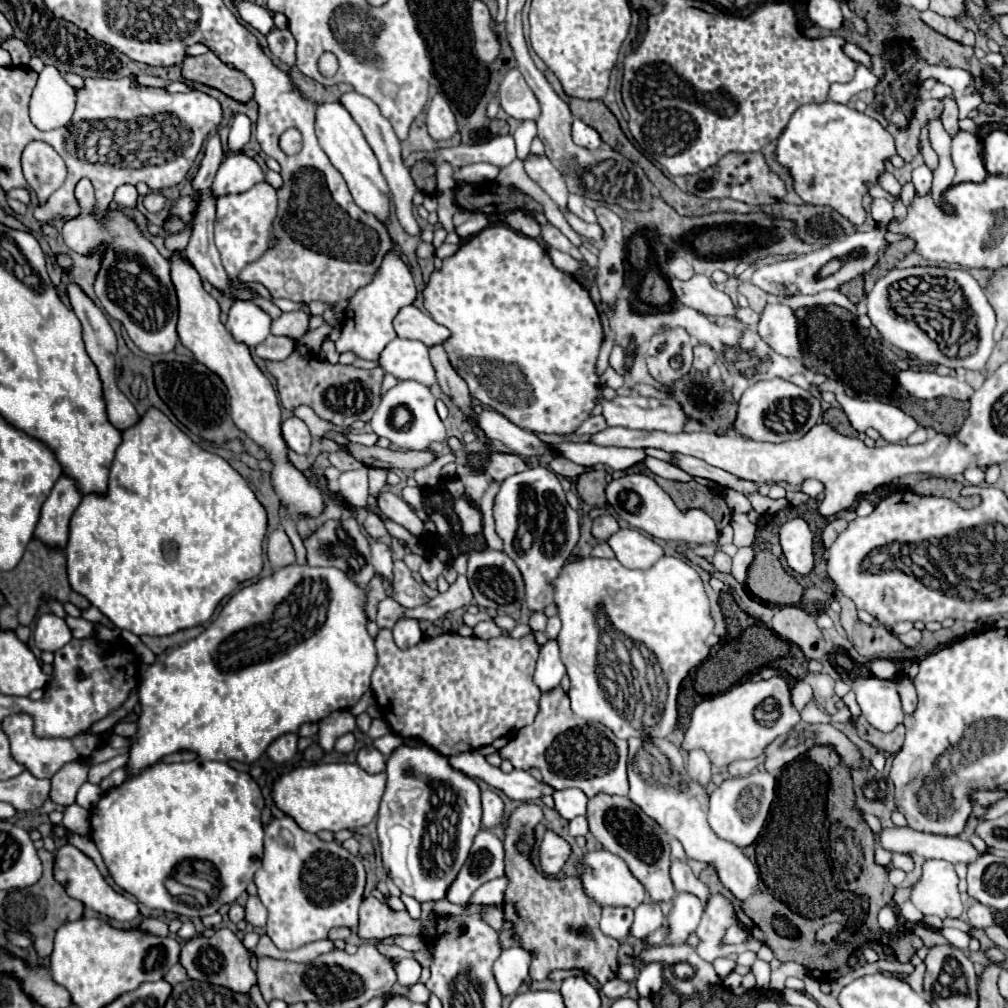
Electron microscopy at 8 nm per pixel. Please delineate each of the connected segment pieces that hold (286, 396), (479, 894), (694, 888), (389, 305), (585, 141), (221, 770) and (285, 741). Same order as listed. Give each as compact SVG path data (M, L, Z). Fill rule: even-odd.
M298 349L284 361L270 361L266 363L268 371L276 379L276 389L280 395L280 403L286 409L294 409L296 405L308 405L314 413L330 421L334 425L352 425L354 421L368 423L382 401L382 379L384 371L380 367L374 369L360 369L354 365L332 365L326 359L304 357Z
M506 875L498 877L498 879L492 879L492 881L484 883L480 889L476 889L476 893L472 895L472 903L498 905L504 899L506 887L508 887L508 877Z
M686 859L672 861L672 865L670 865L670 877L674 881L676 891L694 893L696 897L700 897L702 903L708 901L708 887L698 881L698 877L692 873L692 869L690 869L690 865L688 865Z
M394 243L394 247L384 255L382 265L376 271L372 283L358 289L356 295L350 299L350 303L344 311L342 335L336 341L338 353L354 351L362 359L376 361L376 357L380 355L380 349L384 349L384 345L396 337L396 331L392 327L392 319L396 317L398 309L404 305L410 305L414 301L414 297L416 297L416 287L414 287L412 273L408 271L406 263L400 257L400 249Z
M580 119L572 121L572 139L576 145L586 149L600 149L604 145L604 141L600 139L600 133Z
M186 761L186 763L154 763L126 779L120 787L110 789L102 795L90 815L90 839L96 843L112 879L124 891L132 893L142 905L150 909L164 909L170 913L186 915L186 917L202 917L202 911L190 907L182 901L176 901L164 881L172 873L174 865L184 859L206 859L218 871L220 893L216 897L216 905L234 903L236 897L246 889L252 881L256 869L260 867L262 857L262 823L260 813L264 807L264 797L260 787L248 773L240 773L222 761Z
M286 733L286 735L278 737L276 741L272 741L266 753L268 753L268 757L272 761L284 763L284 761L288 761L288 759L294 757L294 753L296 753L296 741L298 741L298 735Z

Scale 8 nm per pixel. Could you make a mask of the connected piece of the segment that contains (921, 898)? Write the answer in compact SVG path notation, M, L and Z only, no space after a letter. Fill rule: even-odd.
M928 859L922 867L922 877L912 889L912 903L926 915L940 919L960 917L964 907L958 893L958 875L948 861Z

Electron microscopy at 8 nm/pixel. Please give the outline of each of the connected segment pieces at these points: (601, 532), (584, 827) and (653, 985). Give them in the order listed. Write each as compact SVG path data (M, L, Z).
M604 513L604 515L596 517L594 523L592 523L592 535L596 539L608 539L618 529L620 529L620 525L618 525L618 521L610 513Z
M576 817L570 821L570 835L578 837L578 835L588 835L588 823L586 817Z
M646 965L638 973L636 979L636 989L640 997L650 997L652 993L660 991L662 987L662 965Z

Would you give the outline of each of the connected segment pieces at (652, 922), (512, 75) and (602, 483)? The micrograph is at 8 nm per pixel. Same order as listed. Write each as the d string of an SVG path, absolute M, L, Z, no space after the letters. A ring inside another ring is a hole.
M642 903L640 907L634 909L634 923L630 933L638 939L648 937L650 933L654 933L660 925L664 923L664 915L658 903Z
M518 69L506 73L504 81L500 83L498 95L502 109L510 117L518 121L536 121L540 117L540 103L532 89L528 89L528 83Z
M590 471L578 477L576 487L578 487L578 495L584 499L584 503L588 503L590 507L604 507L606 505L606 471Z

